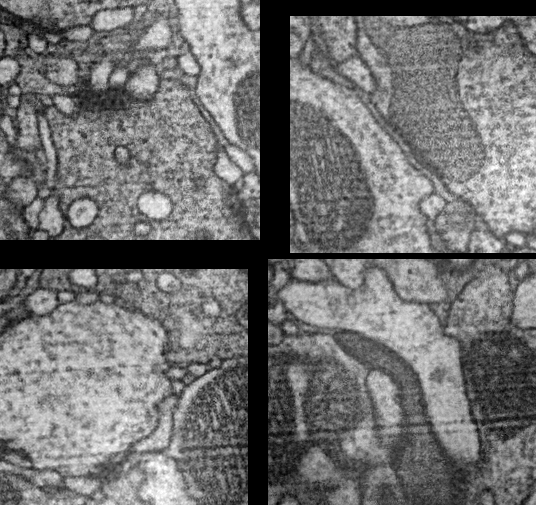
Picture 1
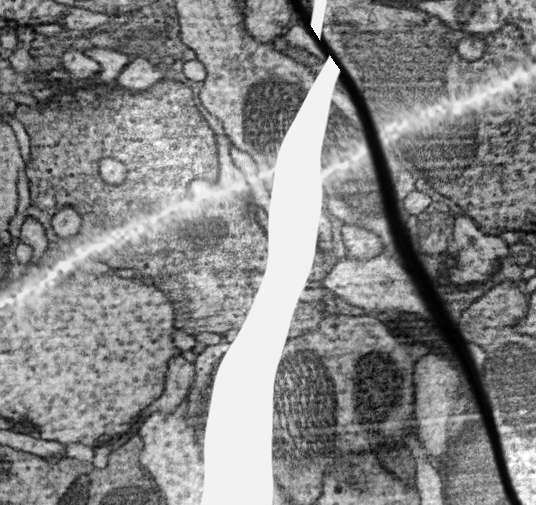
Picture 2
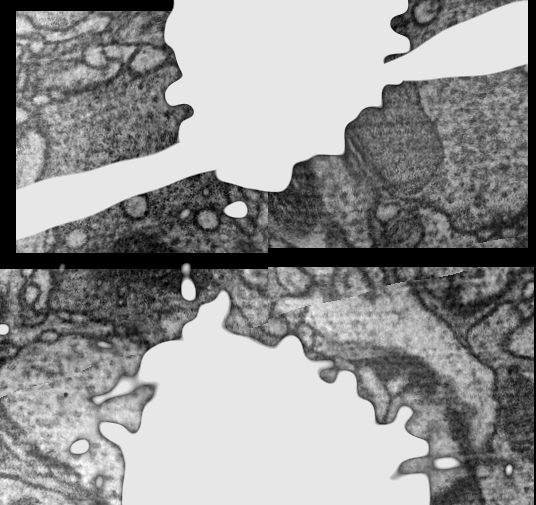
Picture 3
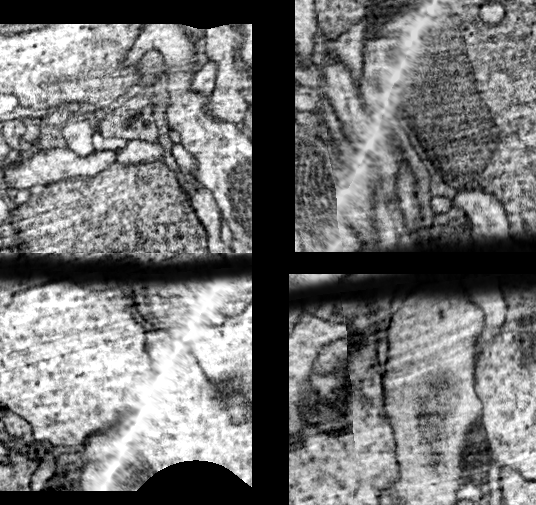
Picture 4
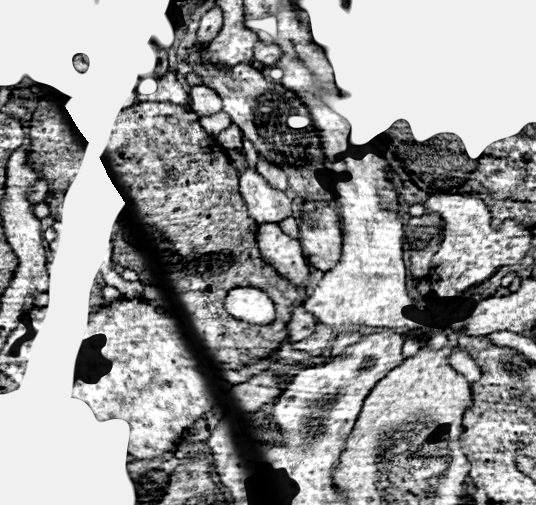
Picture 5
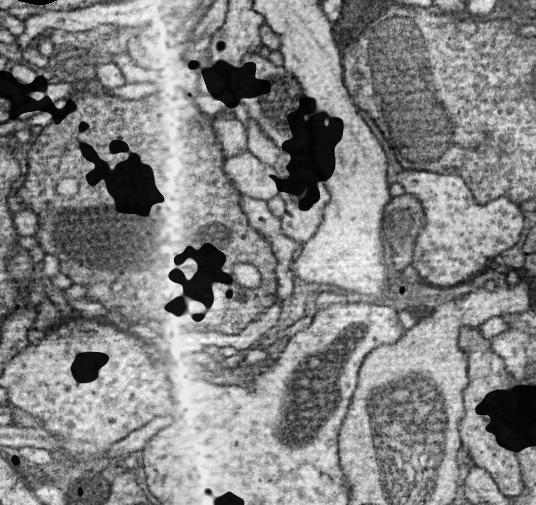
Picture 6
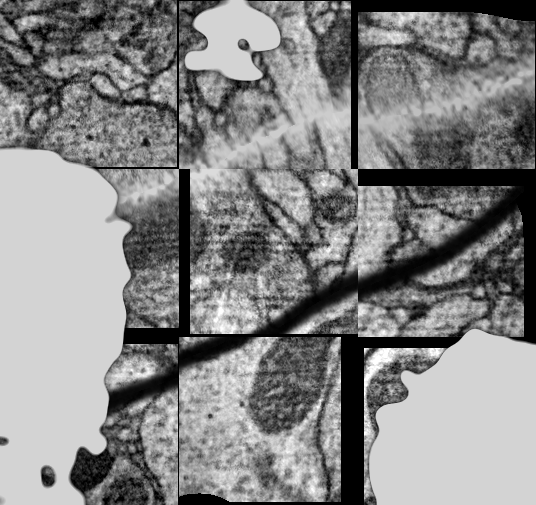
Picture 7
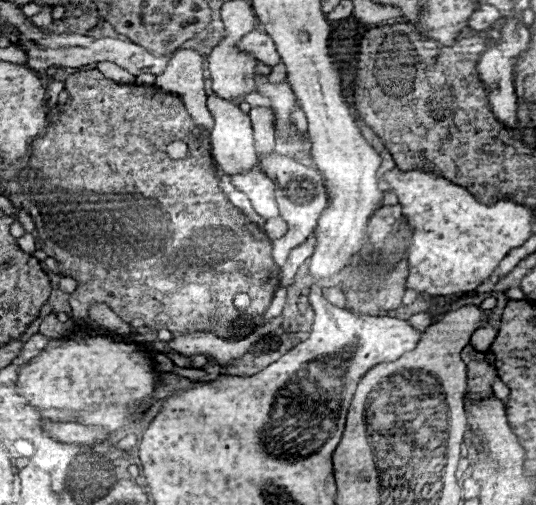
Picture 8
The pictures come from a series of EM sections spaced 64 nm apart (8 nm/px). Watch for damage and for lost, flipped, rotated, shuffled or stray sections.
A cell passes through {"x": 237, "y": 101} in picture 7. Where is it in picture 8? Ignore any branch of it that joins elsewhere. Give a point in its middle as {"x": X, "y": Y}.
{"x": 282, "y": 95}

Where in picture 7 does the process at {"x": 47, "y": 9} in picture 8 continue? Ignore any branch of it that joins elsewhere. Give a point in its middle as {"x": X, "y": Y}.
{"x": 36, "y": 40}

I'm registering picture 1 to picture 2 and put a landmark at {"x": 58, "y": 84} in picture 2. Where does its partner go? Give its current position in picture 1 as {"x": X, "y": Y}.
{"x": 82, "y": 82}

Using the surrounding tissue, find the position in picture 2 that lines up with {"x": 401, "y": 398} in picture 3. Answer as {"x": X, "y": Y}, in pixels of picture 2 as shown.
{"x": 433, "y": 356}

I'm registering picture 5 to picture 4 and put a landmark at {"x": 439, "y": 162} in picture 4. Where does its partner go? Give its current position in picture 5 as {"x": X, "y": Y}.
{"x": 417, "y": 172}

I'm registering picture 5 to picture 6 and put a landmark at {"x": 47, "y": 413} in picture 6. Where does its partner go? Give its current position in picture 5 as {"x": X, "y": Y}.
{"x": 95, "y": 402}

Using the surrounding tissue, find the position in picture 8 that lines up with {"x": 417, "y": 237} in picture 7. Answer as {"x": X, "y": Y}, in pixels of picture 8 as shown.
{"x": 404, "y": 202}

